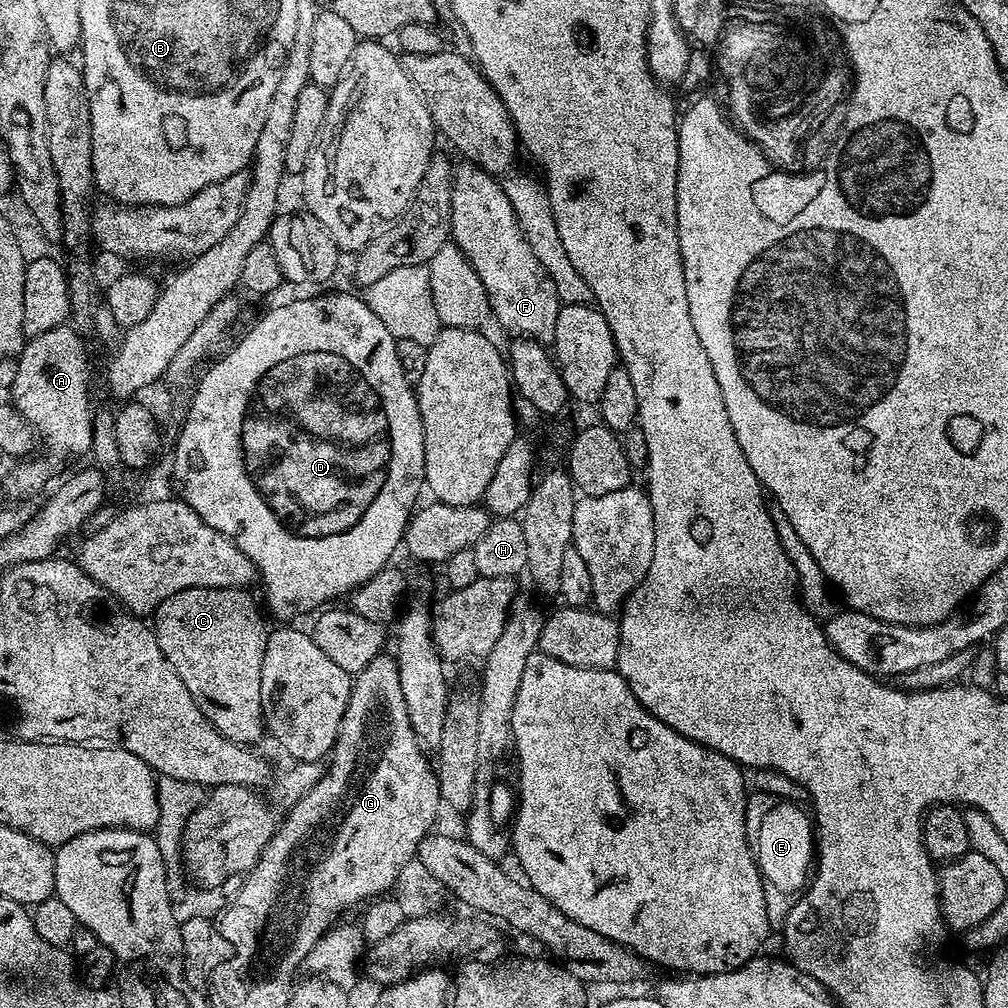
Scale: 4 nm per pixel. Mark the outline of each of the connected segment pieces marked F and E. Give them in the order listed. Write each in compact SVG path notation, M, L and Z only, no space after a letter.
M467 162L461 163L455 169L452 178L452 197L450 198L450 226L452 227L452 235L450 237L451 243L457 244L462 250L462 254L466 254L466 258L470 262L470 266L474 266L474 270L478 270L478 278L482 278L482 286L486 286L486 294L488 295L488 307L494 320L497 320L506 331L509 332L509 337L523 338L526 340L537 340L540 344L545 346L551 345L554 338L555 327L558 326L558 314L562 307L559 294L555 289L554 282L551 281L550 274L543 269L543 266L538 262L537 255L530 248L530 243L526 240L525 234L522 232L518 218L515 217L515 212L512 206L510 206L510 200L506 198L506 194L503 192L503 186L501 181L497 177L492 176L488 172L484 172L482 169L476 167L474 164Z
M793 802L788 808L772 808L764 816L764 828L760 828L760 856L756 866L769 889L799 893L809 883L810 869L814 864L814 824L809 813Z

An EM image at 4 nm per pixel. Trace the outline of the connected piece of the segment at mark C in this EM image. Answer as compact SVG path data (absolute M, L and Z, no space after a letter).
M191 588L190 590L182 590L178 594L170 594L170 598L166 598L166 602L162 602L162 606L158 606L154 613L154 631L156 633L156 641L158 646L162 650L162 654L170 662L170 666L174 666L174 670L178 674L178 678L182 678L182 682L186 682L186 690L190 690L190 698L194 698L194 702L198 702L198 710L202 710L202 714L206 714L206 718L210 723L217 728L217 730L224 735L226 738L230 738L236 744L243 744L245 746L256 746L263 736L266 736L266 725L264 723L264 707L262 706L262 654L266 654L266 642L268 641L268 633L270 631L269 625L264 625L265 613L262 611L260 613L260 608L258 605L252 601L251 591L242 588Z

